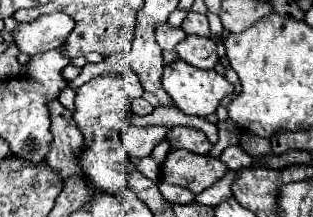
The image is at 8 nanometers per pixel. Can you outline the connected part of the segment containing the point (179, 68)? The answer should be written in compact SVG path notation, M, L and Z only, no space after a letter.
M176 61L176 63L164 67L162 85L164 85L166 93L172 97L174 105L176 105L180 111L184 111L186 115L196 115L196 117L206 117L206 115L214 113L216 107L220 105L220 101L222 101L224 97L232 95L232 91L234 91L232 83L230 83L224 75L216 73L214 69L210 69L210 71L200 71L200 69L188 65L188 63L184 63L184 61Z

